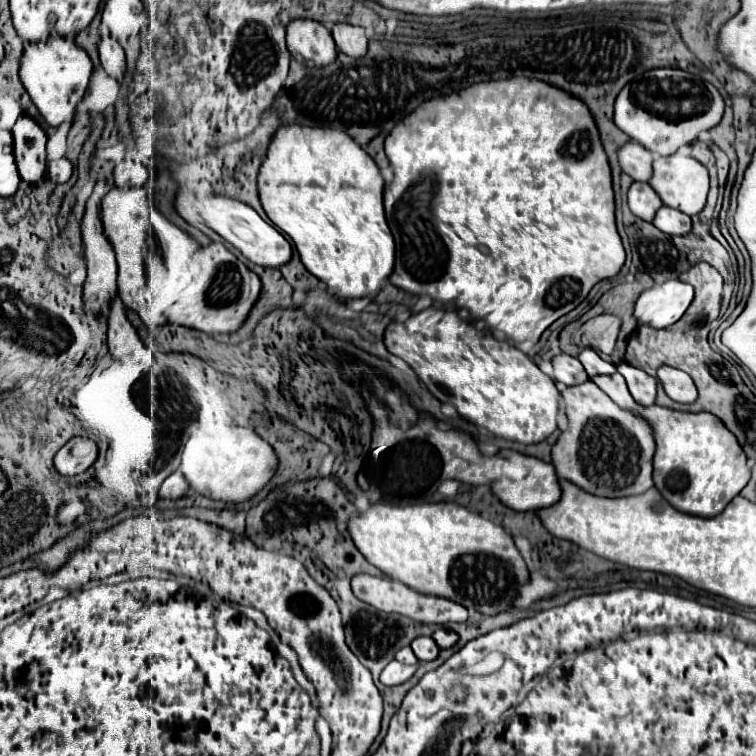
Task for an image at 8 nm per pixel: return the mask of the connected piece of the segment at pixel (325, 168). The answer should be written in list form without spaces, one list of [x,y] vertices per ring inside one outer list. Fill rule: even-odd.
[[[280,125],[280,129],[276,129],[276,133],[270,141],[272,141],[272,145],[268,145],[266,159],[262,161],[260,173],[258,173],[258,193],[260,193],[260,201],[262,201],[262,207],[268,215],[268,219],[278,229],[282,229],[284,233],[288,233],[292,237],[304,267],[314,277],[318,277],[322,283],[326,283],[330,289],[338,289],[340,299],[346,301],[346,299],[374,297],[394,267],[394,237],[392,237],[392,231],[388,229],[386,215],[384,215],[384,199],[382,199],[384,179],[380,175],[376,161],[364,149],[360,149],[360,145],[356,145],[356,141],[352,141],[352,137],[348,137],[348,133],[340,133],[340,129],[312,129],[312,127],[304,127],[304,125]]]

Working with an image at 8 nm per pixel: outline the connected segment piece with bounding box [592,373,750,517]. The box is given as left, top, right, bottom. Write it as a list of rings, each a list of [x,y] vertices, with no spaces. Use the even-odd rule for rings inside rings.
[[[596,375],[592,381],[622,409],[628,409],[636,415],[642,415],[654,431],[654,485],[664,495],[664,499],[682,513],[698,517],[718,515],[750,481],[750,469],[746,465],[746,455],[740,449],[740,443],[726,425],[712,413],[686,413],[674,411],[668,407],[642,407],[632,401],[624,377],[614,375]]]

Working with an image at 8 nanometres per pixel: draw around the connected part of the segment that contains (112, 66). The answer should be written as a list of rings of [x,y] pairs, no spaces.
[[[100,35],[100,63],[112,75],[114,79],[120,79],[124,75],[124,51],[120,55],[120,47],[116,45],[110,35]]]

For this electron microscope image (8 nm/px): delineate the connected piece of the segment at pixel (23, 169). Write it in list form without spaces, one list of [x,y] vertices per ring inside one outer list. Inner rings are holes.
[[[24,113],[12,127],[12,137],[20,179],[38,183],[46,171],[46,133],[32,117]]]

